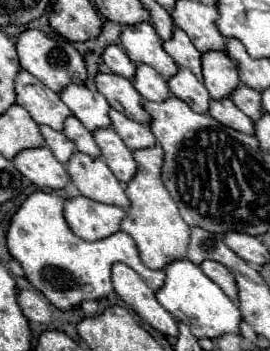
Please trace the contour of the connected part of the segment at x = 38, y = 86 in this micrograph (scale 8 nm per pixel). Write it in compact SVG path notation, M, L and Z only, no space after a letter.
M24 69L16 77L16 103L22 105L36 123L48 125L56 131L62 131L64 119L72 115L58 93L48 89Z

